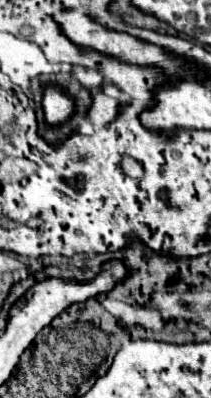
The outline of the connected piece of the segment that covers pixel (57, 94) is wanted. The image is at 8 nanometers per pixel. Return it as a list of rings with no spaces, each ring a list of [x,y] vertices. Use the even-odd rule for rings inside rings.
[[[47,87],[43,93],[43,111],[49,123],[57,125],[61,121],[67,121],[73,113],[73,101],[61,93],[57,87]]]

